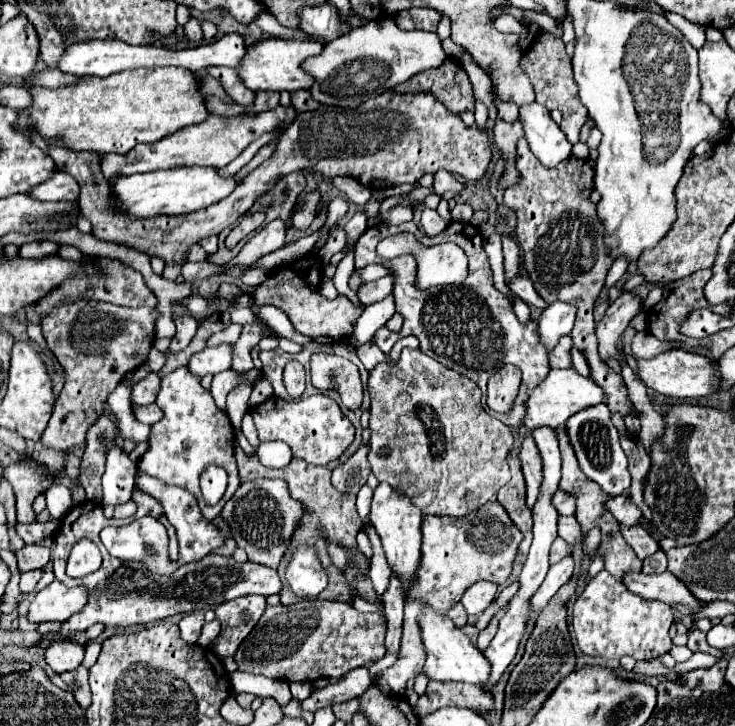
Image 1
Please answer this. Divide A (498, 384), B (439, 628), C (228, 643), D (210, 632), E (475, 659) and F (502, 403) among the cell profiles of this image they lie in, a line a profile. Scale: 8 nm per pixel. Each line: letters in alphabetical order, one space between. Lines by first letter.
A F
B E
C
D

